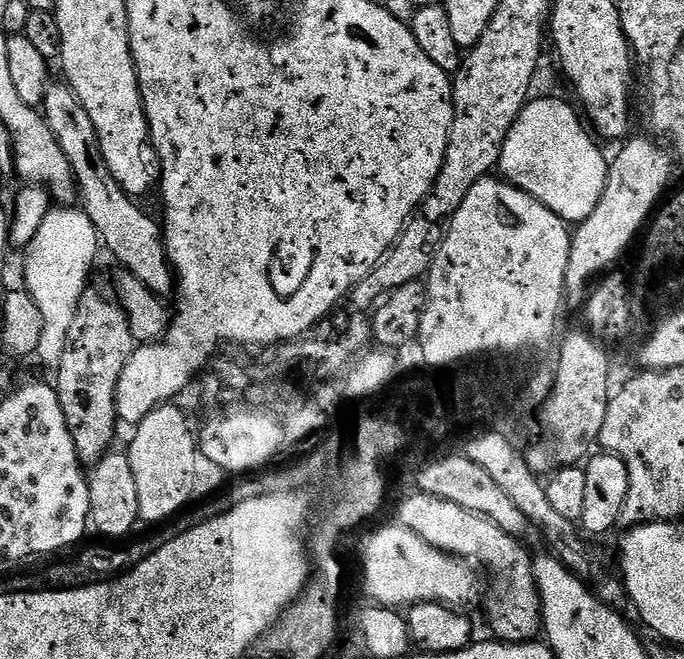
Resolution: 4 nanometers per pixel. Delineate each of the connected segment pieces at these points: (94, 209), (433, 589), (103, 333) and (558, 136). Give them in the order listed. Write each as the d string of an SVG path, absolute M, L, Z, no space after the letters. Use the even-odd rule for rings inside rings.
M67 82L59 83L49 83L42 115L50 126L50 134L54 134L58 146L62 146L66 162L70 162L82 211L88 215L90 222L94 222L101 245L121 264L119 267L123 271L131 274L155 296L171 297L174 292L174 273L164 249L161 225L157 221L155 224L136 205L139 203L124 192L122 186L118 186L114 174L110 174L110 166L106 166L106 158L102 158L102 146L98 146L98 130L94 130L90 114L86 114L71 86Z
M396 522L365 538L360 548L360 568L364 571L364 592L376 606L400 610L413 604L434 602L460 610L465 607L463 604L472 604L482 596L477 569L469 561L430 546L414 530L401 528Z
M90 286L84 291L78 302L78 314L74 314L74 323L66 333L66 350L62 350L60 363L54 369L56 375L54 387L58 394L58 402L62 406L62 414L66 416L70 438L74 440L81 461L88 466L101 460L113 447L112 439L116 436L116 424L118 425L116 414L118 378L122 378L122 370L126 370L126 362L138 347L123 308L109 293L108 296L104 292L99 292L96 286Z
M538 98L531 99L524 105L524 109L518 114L518 118L514 122L514 126L510 126L510 134L506 138L506 142L500 151L500 162L498 165L498 172L503 179L508 183L513 184L516 188L521 188L526 194L530 194L538 202L542 202L554 214L558 214L561 220L567 222L569 225L575 226L582 223L586 218L590 218L590 214L594 214L594 206L598 206L598 202L602 198L602 190L606 190L606 182L608 181L608 165L609 161L604 160L604 156L600 153L600 148L594 141L588 137L589 129L576 121L576 116L569 109L568 103L558 100L556 98Z

